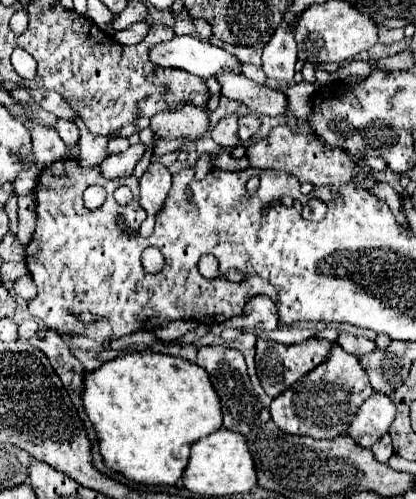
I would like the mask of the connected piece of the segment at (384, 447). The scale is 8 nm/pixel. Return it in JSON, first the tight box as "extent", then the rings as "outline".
{"extent":[370,433,394,463],"outline":[[[386,433],[386,435],[382,435],[382,437],[380,437],[372,447],[370,447],[370,451],[374,453],[374,459],[378,459],[380,463],[386,463],[386,461],[394,455],[390,435],[388,435],[388,433]]]}

